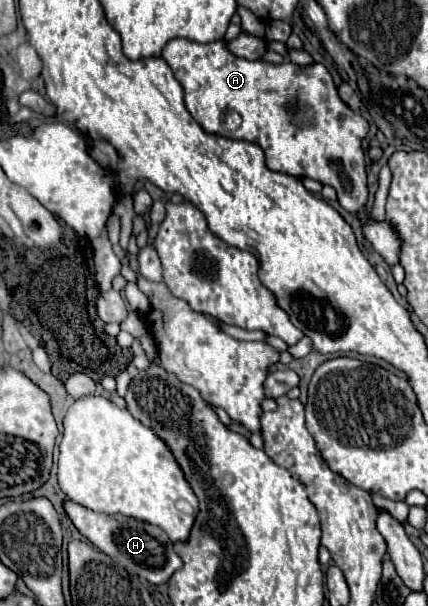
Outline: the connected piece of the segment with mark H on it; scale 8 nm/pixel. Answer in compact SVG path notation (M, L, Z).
M66 500L64 510L74 522L74 526L78 528L78 532L84 534L98 550L106 552L128 572L140 576L142 580L148 580L150 584L156 584L156 586L166 584L170 576L182 568L182 560L174 552L174 544L170 542L168 534L164 534L164 530L160 530L158 526L152 526L148 522L140 522L122 514L114 514L114 516L98 514L70 500Z

